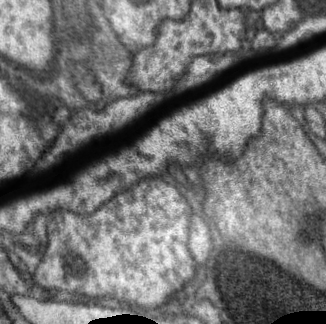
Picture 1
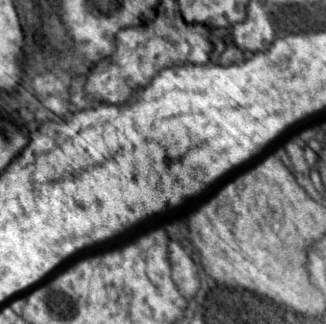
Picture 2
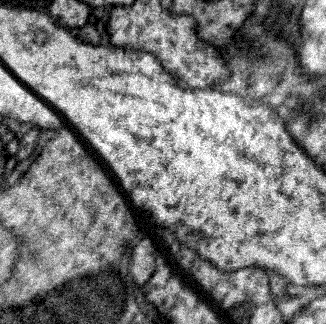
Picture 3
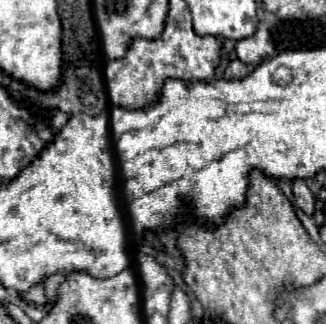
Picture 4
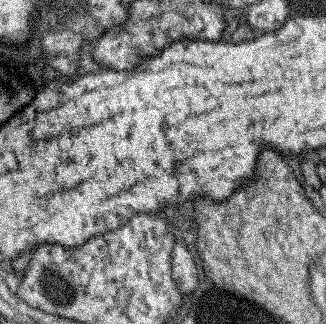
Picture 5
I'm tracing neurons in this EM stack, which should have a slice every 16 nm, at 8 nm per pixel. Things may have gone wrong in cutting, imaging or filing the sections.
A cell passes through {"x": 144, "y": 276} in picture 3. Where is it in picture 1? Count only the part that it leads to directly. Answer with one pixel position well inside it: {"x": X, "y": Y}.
{"x": 201, "y": 245}

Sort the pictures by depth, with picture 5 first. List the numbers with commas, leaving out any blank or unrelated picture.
5, 2, 3, 1, 4

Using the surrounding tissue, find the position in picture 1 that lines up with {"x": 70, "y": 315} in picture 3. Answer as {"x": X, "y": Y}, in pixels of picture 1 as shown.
{"x": 270, "y": 299}

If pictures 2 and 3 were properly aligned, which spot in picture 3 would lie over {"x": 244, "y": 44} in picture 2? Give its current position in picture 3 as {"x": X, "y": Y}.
{"x": 77, "y": 22}

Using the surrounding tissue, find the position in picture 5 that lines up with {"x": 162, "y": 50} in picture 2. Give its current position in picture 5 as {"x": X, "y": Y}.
{"x": 176, "y": 24}

